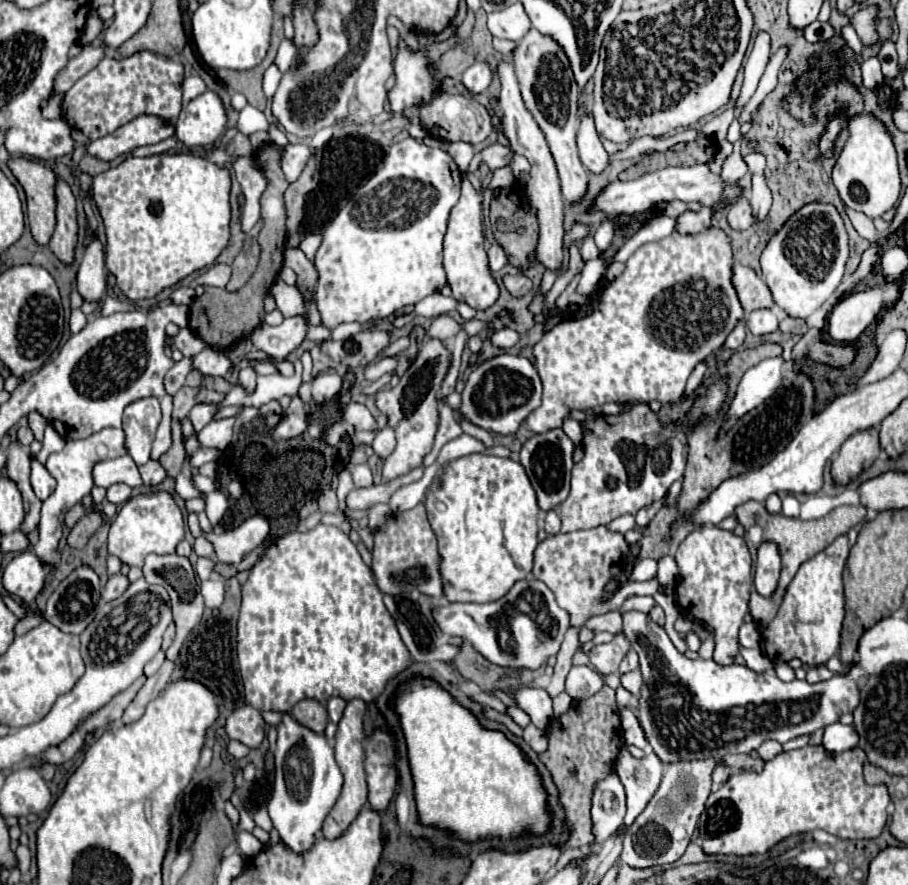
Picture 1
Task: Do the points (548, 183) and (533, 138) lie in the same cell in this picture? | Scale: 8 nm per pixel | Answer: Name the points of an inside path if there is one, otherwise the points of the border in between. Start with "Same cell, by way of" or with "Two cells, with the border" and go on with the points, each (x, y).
Same cell, by way of (542, 160)

